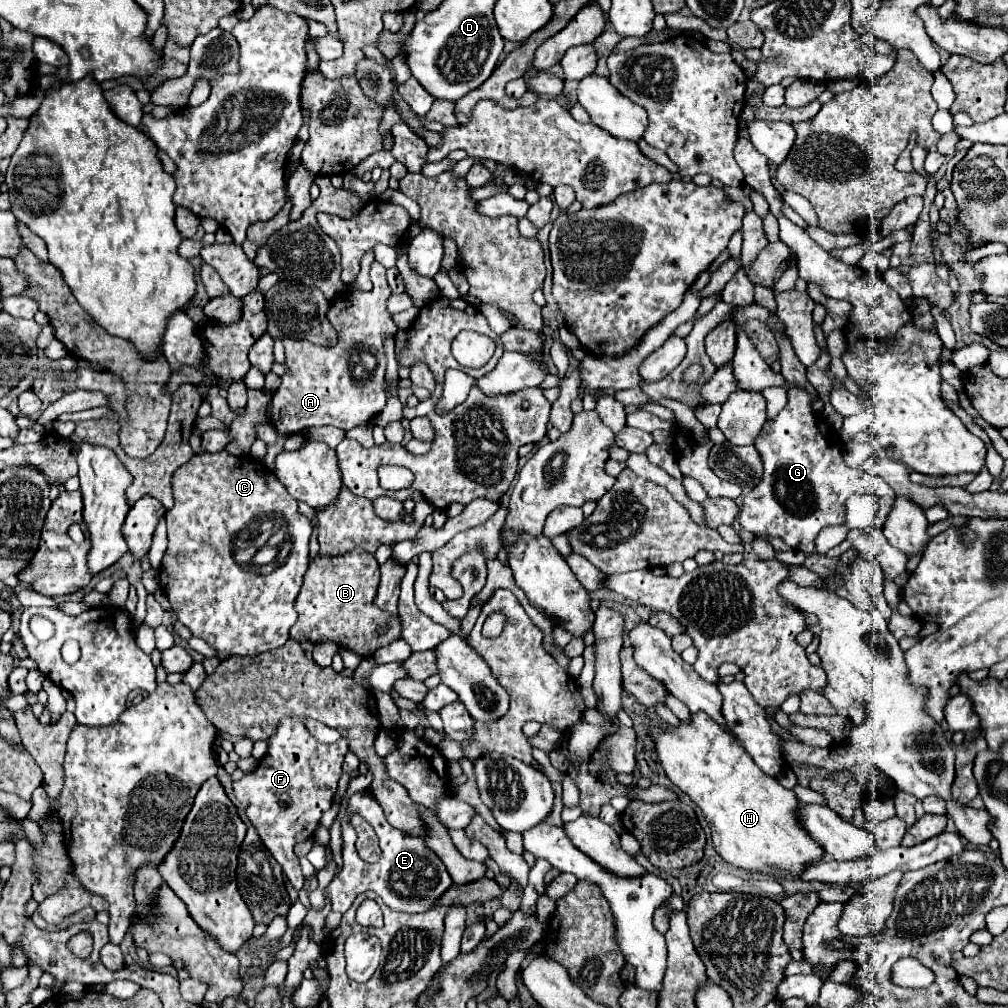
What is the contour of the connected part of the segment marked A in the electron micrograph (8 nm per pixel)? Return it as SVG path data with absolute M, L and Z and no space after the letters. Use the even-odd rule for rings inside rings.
M379 263L371 265L373 289L363 293L347 293L345 297L333 301L327 319L339 335L339 343L333 347L313 345L301 339L283 339L285 345L285 365L287 373L281 377L279 389L271 399L271 419L277 433L275 443L267 443L265 467L275 471L275 457L283 451L283 443L293 433L301 433L309 427L333 425L349 431L357 425L369 423L385 407L385 353L383 353L383 333L397 333L397 325L391 321L385 309L391 289L385 279L385 267Z

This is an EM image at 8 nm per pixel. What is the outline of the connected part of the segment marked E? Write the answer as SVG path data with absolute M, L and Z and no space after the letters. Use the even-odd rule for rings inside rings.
M369 791L355 793L349 799L347 813L341 819L341 837L343 837L343 871L327 887L331 897L331 909L337 913L345 913L351 907L353 899L363 891L375 891L393 911L423 913L429 911L435 905L435 901L441 899L441 895L453 885L443 861L425 845L423 839L391 827L383 815L381 805ZM353 813L359 813L375 829L375 835L379 839L381 859L373 865L365 865L361 859L357 859L357 851L353 845L353 827L349 823L349 817L353 817Z

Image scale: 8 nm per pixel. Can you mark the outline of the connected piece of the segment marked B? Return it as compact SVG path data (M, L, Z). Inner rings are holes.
M351 551L341 557L313 557L309 561L301 593L295 601L299 619L289 629L291 639L311 643L335 641L339 647L351 649L361 657L371 657L379 647L401 639L399 617L393 619L393 615L377 609L373 603L379 587L379 575L379 563L375 555L369 555L367 551ZM381 623L389 623L389 629L383 637L377 635L377 627Z

